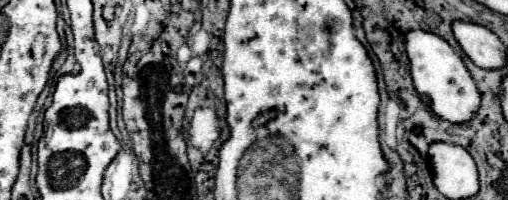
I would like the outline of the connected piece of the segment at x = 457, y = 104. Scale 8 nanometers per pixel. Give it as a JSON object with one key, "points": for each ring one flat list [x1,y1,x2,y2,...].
{"points":[[411,30,411,34,405,36,405,48,411,60,413,84,417,92,427,100,431,110,441,120,447,120,451,124,465,124,473,120,475,112,481,106,481,94,463,60,453,52,453,48,437,34,423,30]]}

